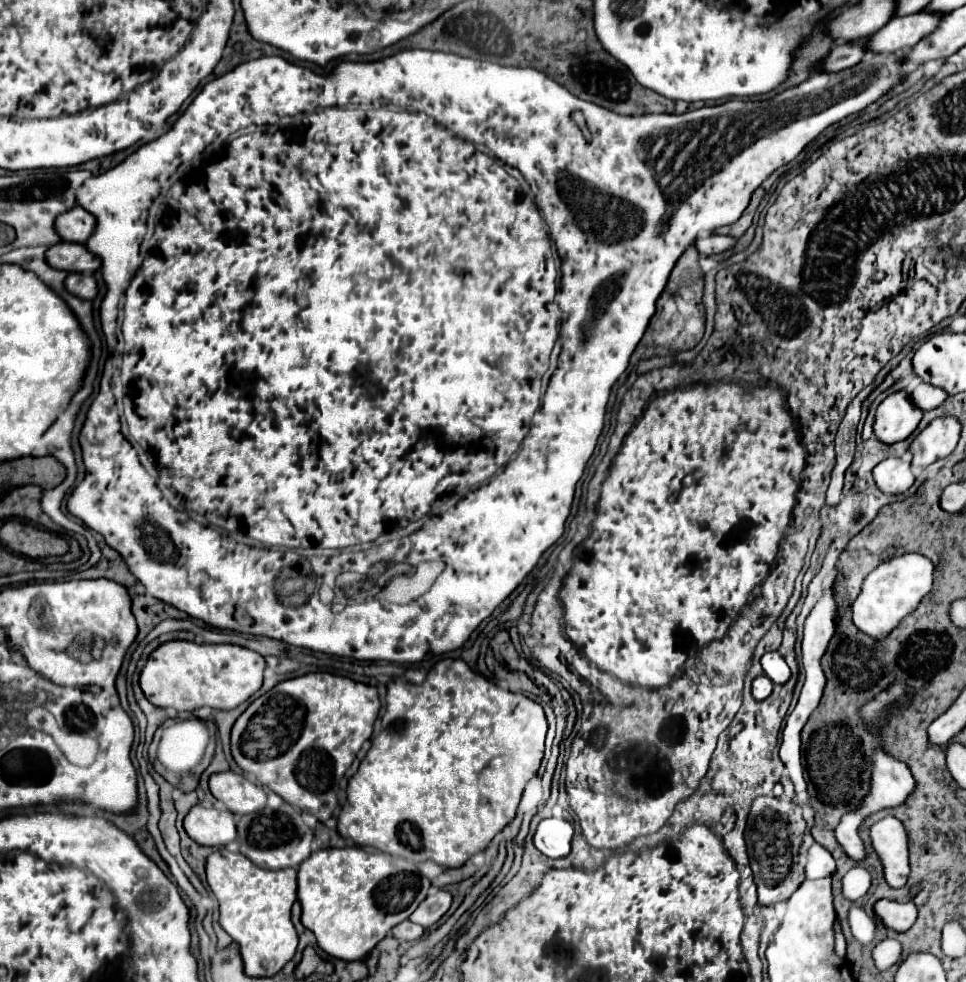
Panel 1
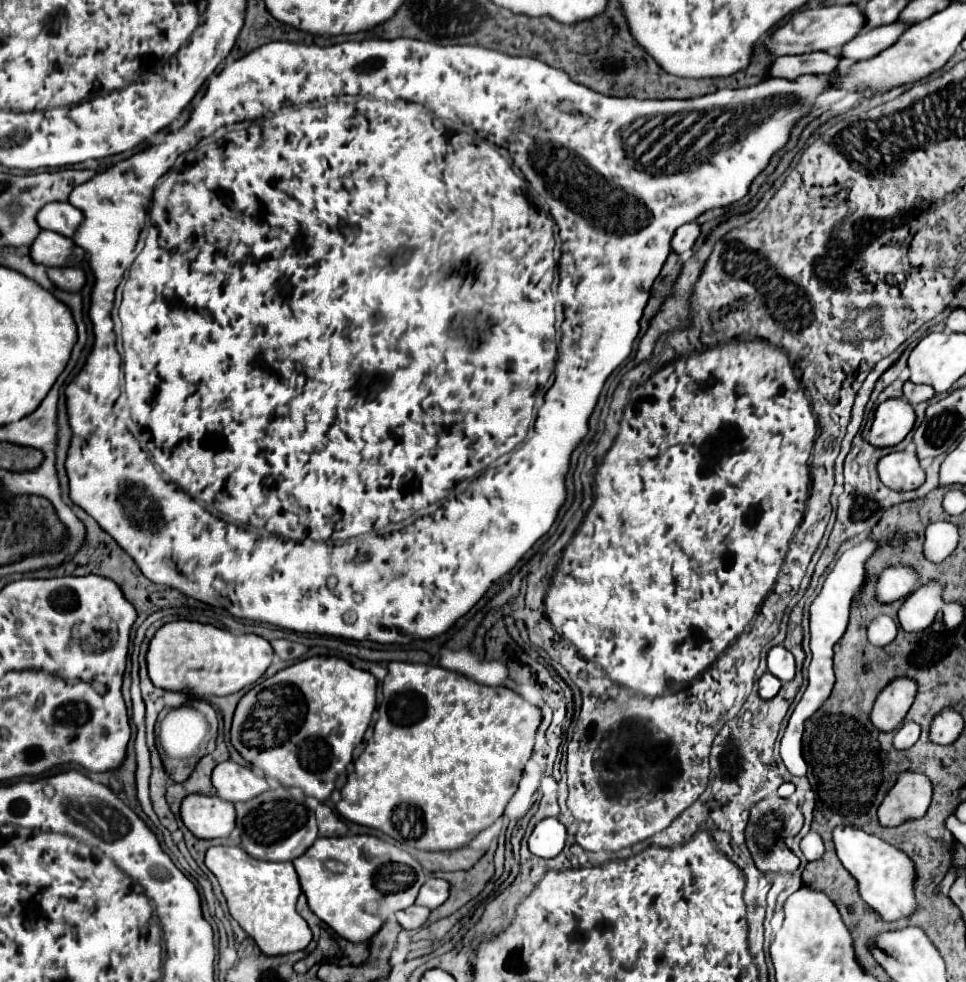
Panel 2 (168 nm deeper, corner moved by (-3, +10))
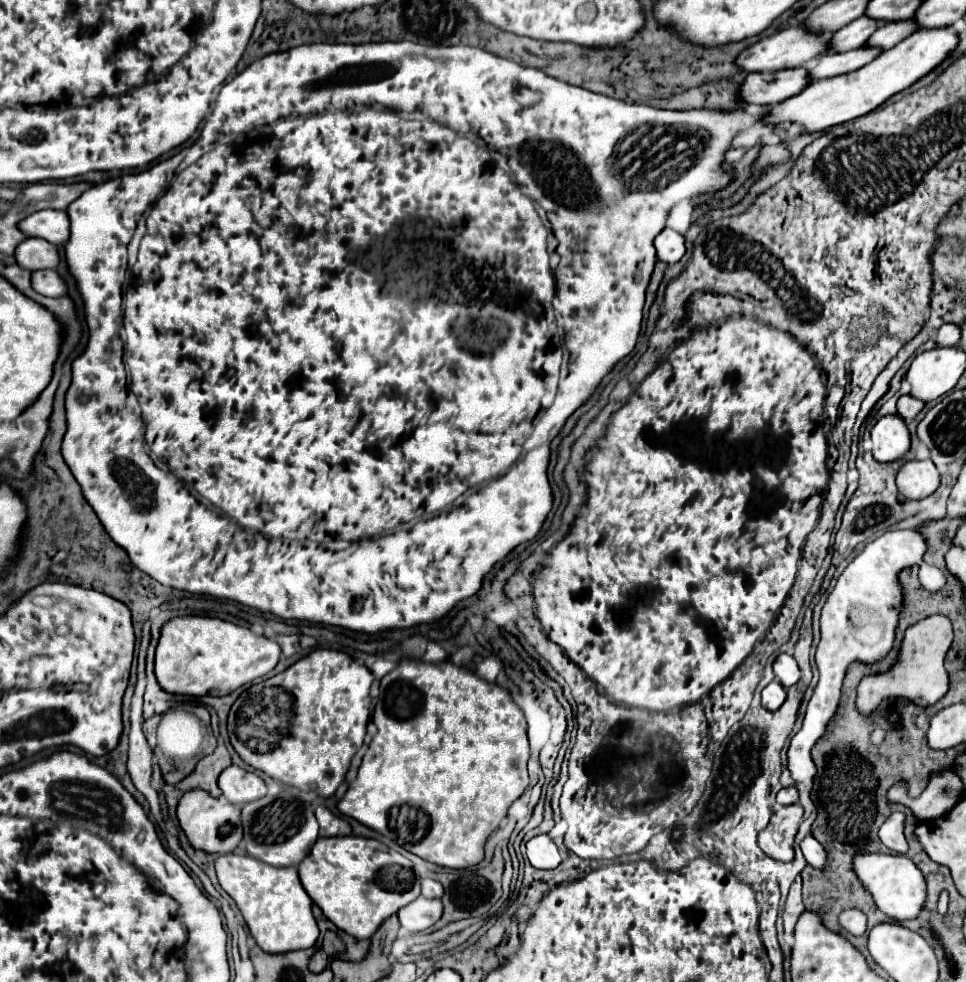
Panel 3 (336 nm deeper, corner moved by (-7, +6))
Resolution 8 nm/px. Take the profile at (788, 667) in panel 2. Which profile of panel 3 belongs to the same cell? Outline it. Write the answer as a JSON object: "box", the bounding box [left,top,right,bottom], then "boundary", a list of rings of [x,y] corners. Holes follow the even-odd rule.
{"box":[774,653,800,687],"boundary":[[[780,653],[774,661],[774,675],[776,675],[778,683],[784,687],[792,687],[794,683],[798,683],[800,669],[798,669],[794,657],[788,653]]]}

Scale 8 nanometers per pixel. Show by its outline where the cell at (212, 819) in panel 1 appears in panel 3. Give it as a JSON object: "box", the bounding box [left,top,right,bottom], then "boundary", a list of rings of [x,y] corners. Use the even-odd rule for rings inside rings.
{"box":[176,789,242,853],"boundary":[[[192,789],[182,795],[176,807],[176,817],[186,833],[192,847],[206,851],[206,853],[232,853],[238,843],[242,841],[242,823],[240,823],[240,809],[232,803],[220,803],[220,799],[204,793],[202,789]]]}

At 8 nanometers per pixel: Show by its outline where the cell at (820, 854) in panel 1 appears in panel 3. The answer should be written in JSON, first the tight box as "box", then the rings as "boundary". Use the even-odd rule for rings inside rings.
{"box":[800,835,828,869],"boundary":[[[806,835],[804,841],[800,843],[802,847],[802,853],[804,853],[804,859],[810,867],[814,869],[822,869],[826,865],[826,859],[828,859],[828,853],[826,849],[812,837],[812,835]]]}

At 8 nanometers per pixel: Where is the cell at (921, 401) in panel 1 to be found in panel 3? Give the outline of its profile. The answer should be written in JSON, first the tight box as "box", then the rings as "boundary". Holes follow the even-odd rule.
{"box":[898,395,924,423],"boundary":[[[902,395],[902,397],[898,399],[898,415],[900,415],[906,423],[910,423],[910,421],[922,411],[922,407],[924,407],[924,403],[918,401],[918,399],[914,399],[914,397],[910,397],[910,395]]]}

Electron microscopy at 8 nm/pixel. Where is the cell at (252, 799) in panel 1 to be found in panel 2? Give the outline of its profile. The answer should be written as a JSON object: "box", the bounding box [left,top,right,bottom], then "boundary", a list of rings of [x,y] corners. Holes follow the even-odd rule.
{"box":[212,761,268,803],"boundary":[[[224,761],[212,771],[212,785],[224,801],[240,803],[258,797],[268,791],[266,779],[254,775],[248,767],[240,767],[234,761]]]}

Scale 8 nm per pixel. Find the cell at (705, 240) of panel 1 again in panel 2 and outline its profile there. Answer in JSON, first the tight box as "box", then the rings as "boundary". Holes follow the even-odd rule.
{"box":[672,223,700,255],"boundary":[[[686,223],[686,225],[676,229],[676,233],[672,237],[672,249],[678,255],[686,255],[688,251],[692,251],[698,237],[700,237],[700,225],[698,223]]]}

